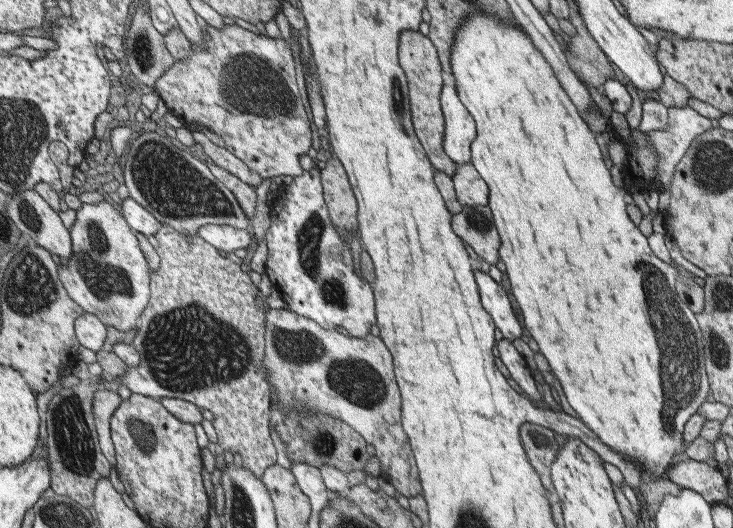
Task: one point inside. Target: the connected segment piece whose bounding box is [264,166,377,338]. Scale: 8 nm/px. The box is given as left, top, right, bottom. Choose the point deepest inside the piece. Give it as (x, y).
(312, 269)

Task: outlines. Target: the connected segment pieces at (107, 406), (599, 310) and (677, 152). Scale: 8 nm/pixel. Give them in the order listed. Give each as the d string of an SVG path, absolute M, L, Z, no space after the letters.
M102 387L96 391L94 397L94 417L96 418L96 427L100 436L101 451L113 466L117 464L117 458L112 437L111 419L123 401L117 392Z
M473 13L461 22L461 30L457 30L457 42L453 42L453 72L451 79L455 87L458 100L467 108L467 113L473 116L477 134L470 144L470 163L478 175L488 186L488 207L493 224L495 225L501 246L499 246L499 260L505 264L505 276L511 286L511 296L521 312L523 326L527 328L529 336L539 344L539 352L549 360L551 372L557 376L569 406L575 410L579 420L595 434L603 444L609 446L617 454L623 454L627 460L635 462L643 473L651 474L655 478L661 477L665 470L672 466L672 458L680 454L685 448L682 431L685 422L696 412L710 389L703 371L704 350L700 338L693 336L696 330L694 313L687 305L681 302L674 291L676 268L673 265L661 262L649 248L648 238L641 234L635 224L627 218L625 206L633 201L624 189L615 188L609 178L609 170L603 164L599 146L593 138L593 132L588 124L577 114L575 106L569 102L567 93L559 84L551 67L547 64L541 50L527 36L525 31L515 26L507 26L495 15L489 13Z
M687 105L681 108L667 109L667 126L663 130L645 132L649 142L658 152L658 178L664 187L658 194L658 212L667 208L670 192L666 189L673 179L674 168L677 162L684 157L687 147L693 138L697 138L704 130L713 128L711 121Z

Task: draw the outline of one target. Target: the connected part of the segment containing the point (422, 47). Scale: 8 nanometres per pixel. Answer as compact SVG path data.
M418 31L401 34L401 66L405 66L405 74L409 74L409 98L413 98L413 128L425 150L426 157L433 168L453 176L457 168L456 162L448 157L442 149L444 118L439 108L439 90L441 90L441 68L437 62L435 47L428 38Z

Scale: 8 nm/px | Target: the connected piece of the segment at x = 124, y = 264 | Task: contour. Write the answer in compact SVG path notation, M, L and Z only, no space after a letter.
M109 202L84 204L77 211L76 220L70 228L74 252L66 267L62 266L61 280L68 289L71 298L78 302L87 313L98 316L108 327L114 326L123 332L135 332L145 308L152 295L152 268L150 267L138 233L131 228L121 208Z

